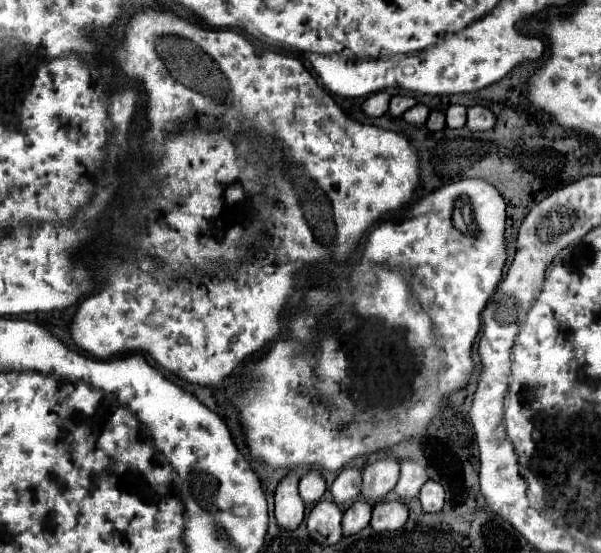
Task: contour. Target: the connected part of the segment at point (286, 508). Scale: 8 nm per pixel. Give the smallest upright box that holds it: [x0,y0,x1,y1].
[275,472,305,530]

